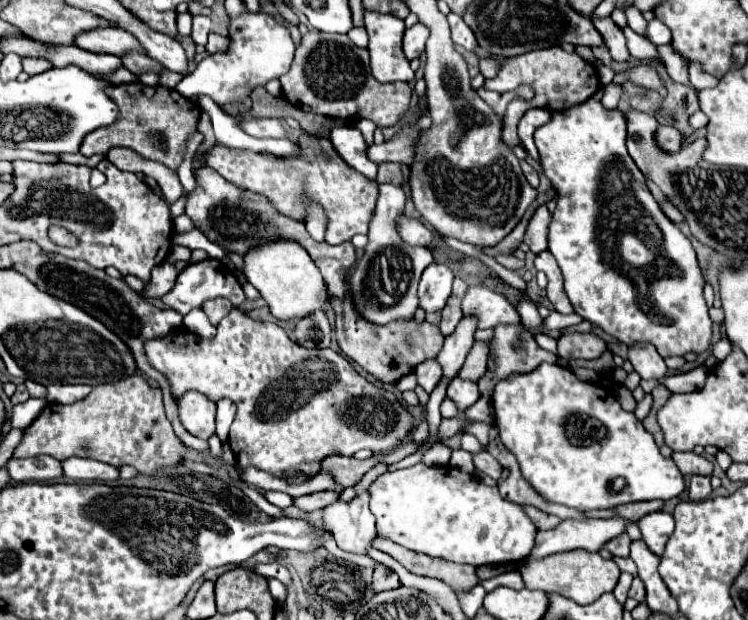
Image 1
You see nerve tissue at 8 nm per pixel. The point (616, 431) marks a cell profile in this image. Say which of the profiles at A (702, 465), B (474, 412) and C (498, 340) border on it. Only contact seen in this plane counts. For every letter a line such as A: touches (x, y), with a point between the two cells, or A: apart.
A: touches (677, 467)
B: touches (492, 408)
C: touches (520, 372)

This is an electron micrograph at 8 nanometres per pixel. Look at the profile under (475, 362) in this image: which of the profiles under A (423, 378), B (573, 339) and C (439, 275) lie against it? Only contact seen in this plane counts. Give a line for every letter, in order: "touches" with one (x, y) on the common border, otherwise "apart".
A: apart
B: apart
C: apart

